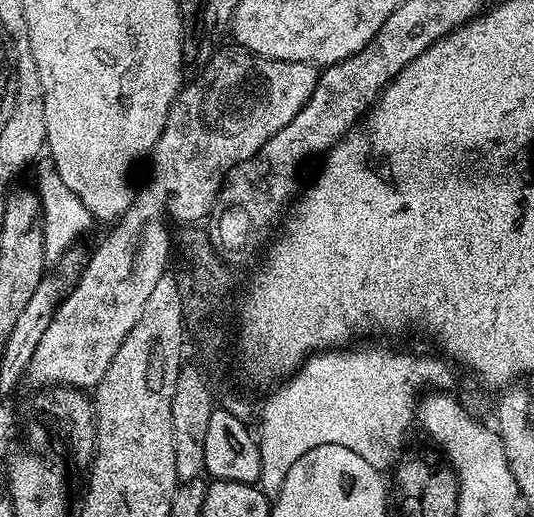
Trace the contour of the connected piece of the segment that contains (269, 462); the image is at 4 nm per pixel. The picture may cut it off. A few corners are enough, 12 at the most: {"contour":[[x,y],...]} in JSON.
{"contour":[[315,352],[264,403],[257,486],[271,501],[322,445],[368,465],[420,394],[454,383],[441,356]]}

